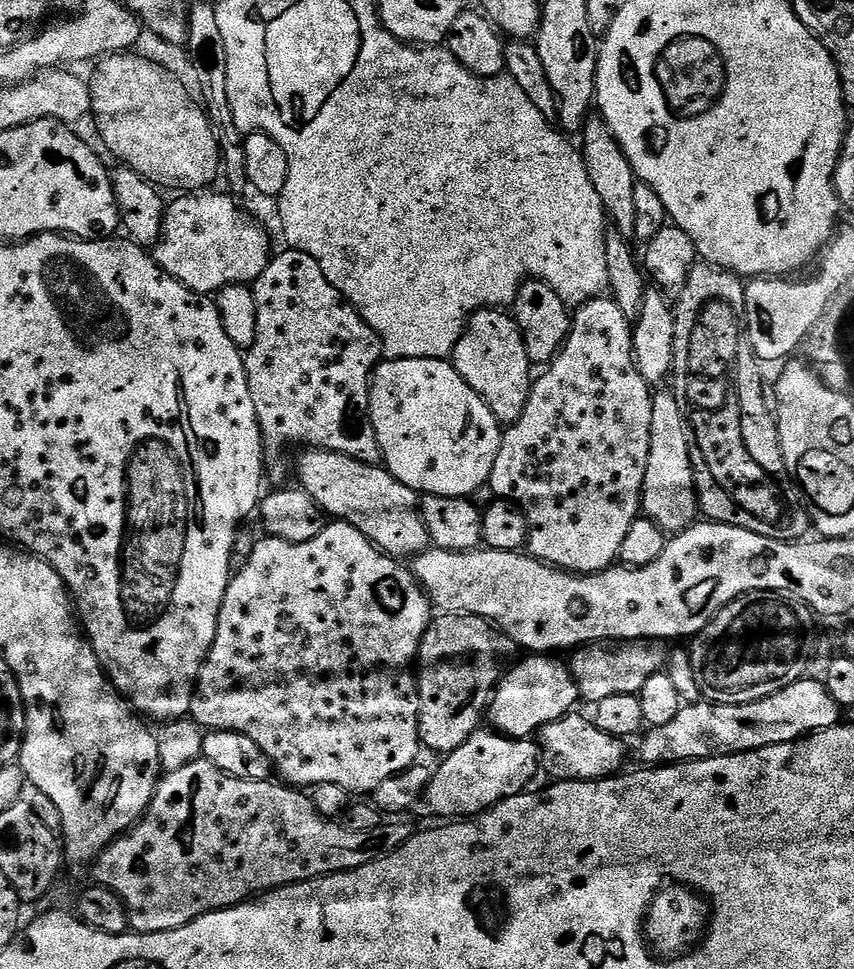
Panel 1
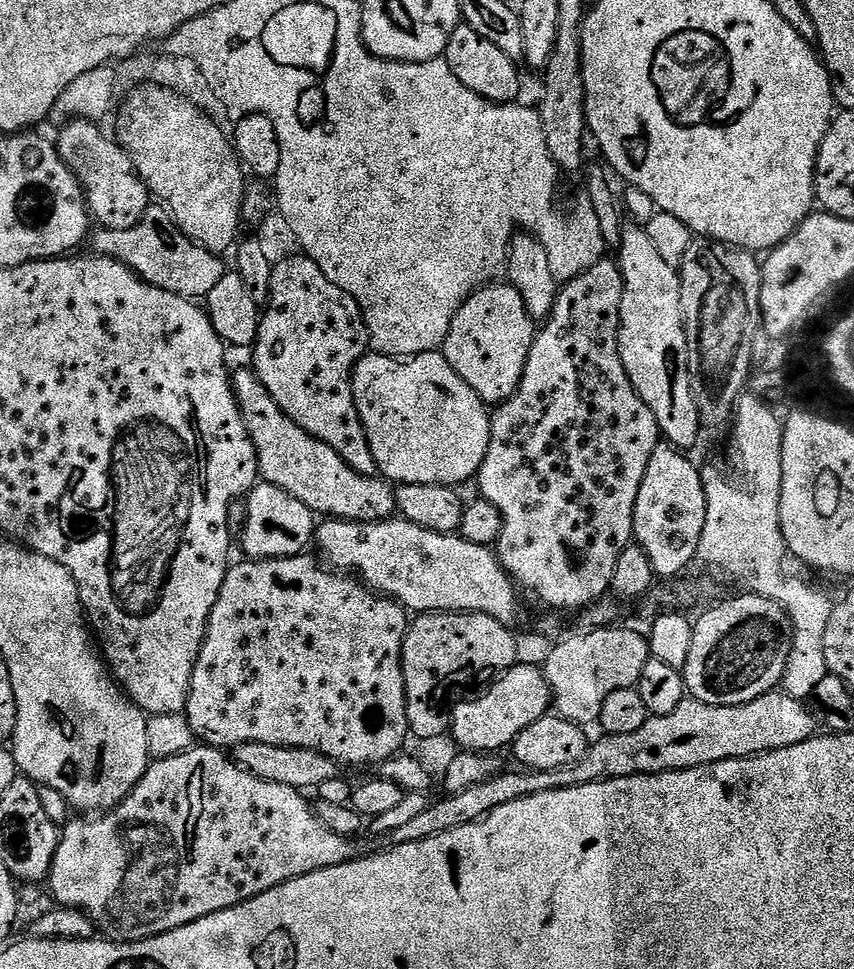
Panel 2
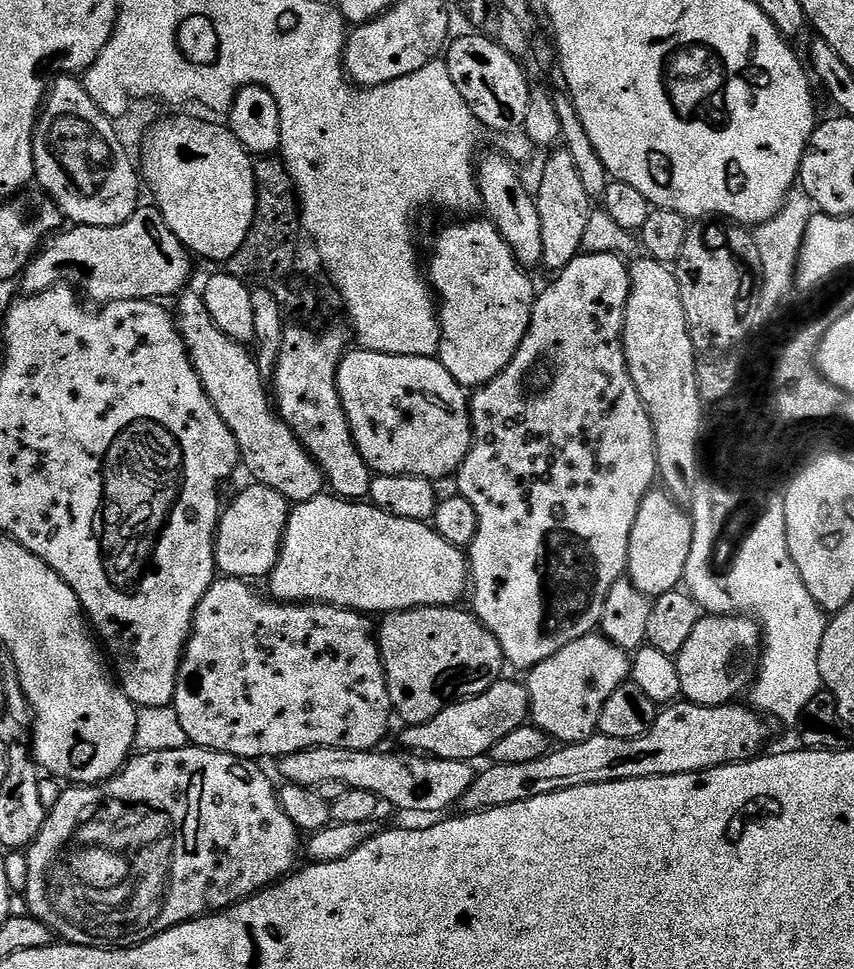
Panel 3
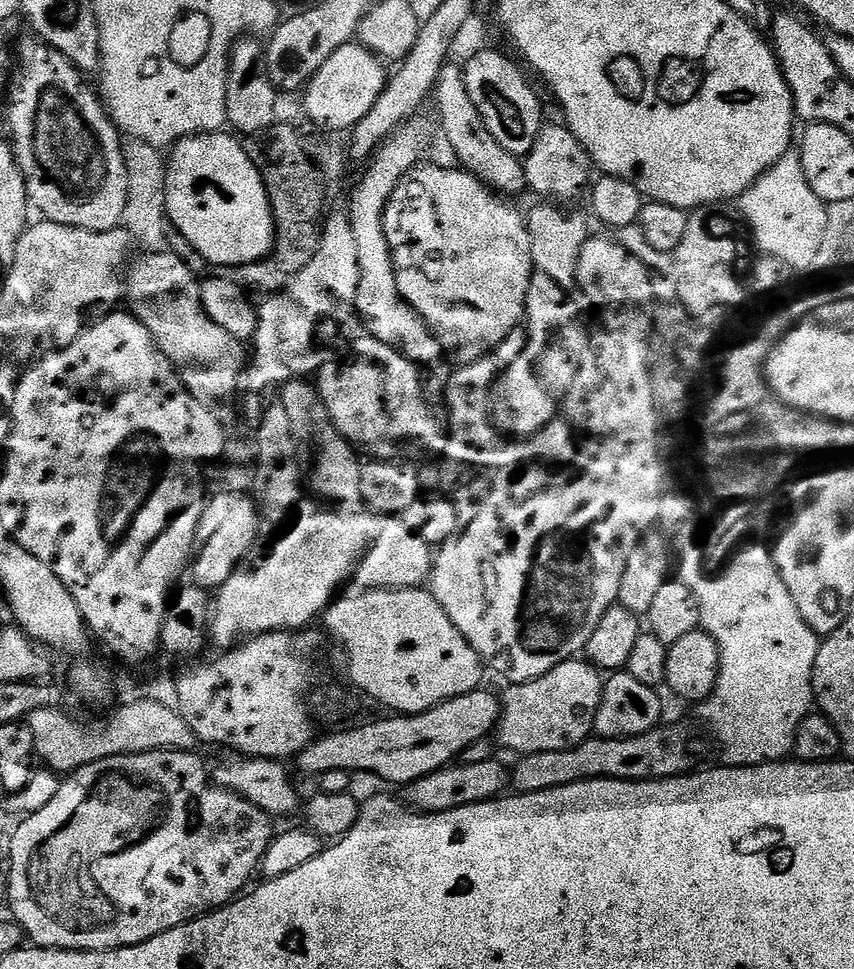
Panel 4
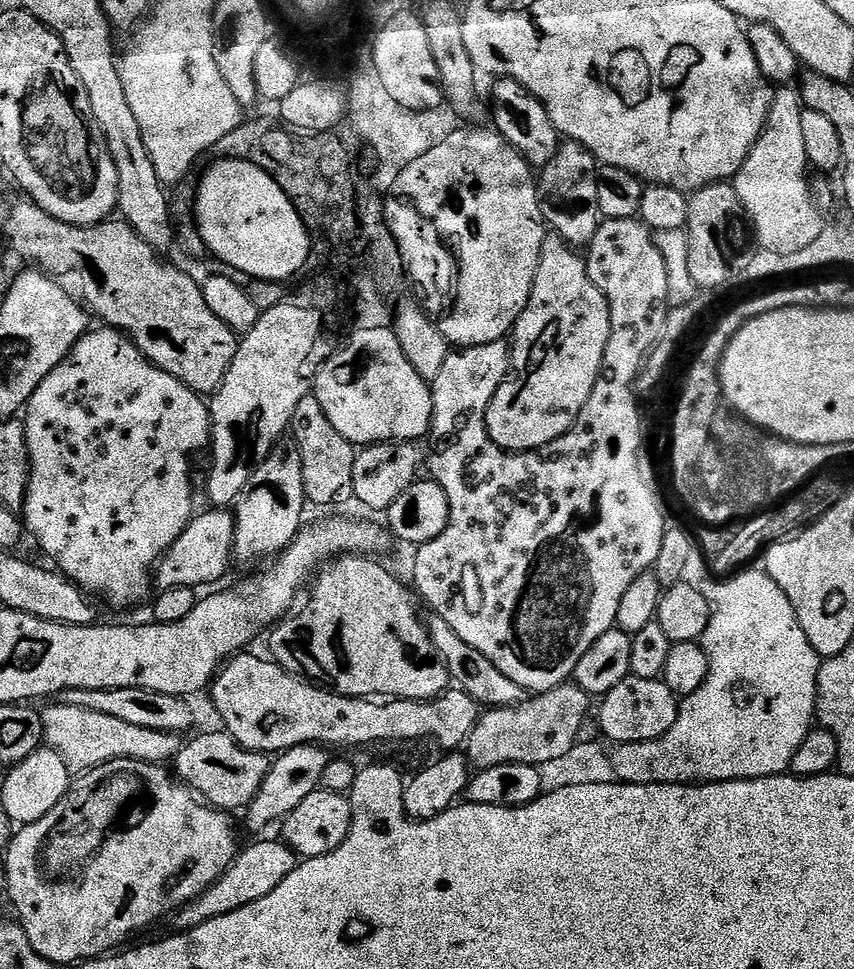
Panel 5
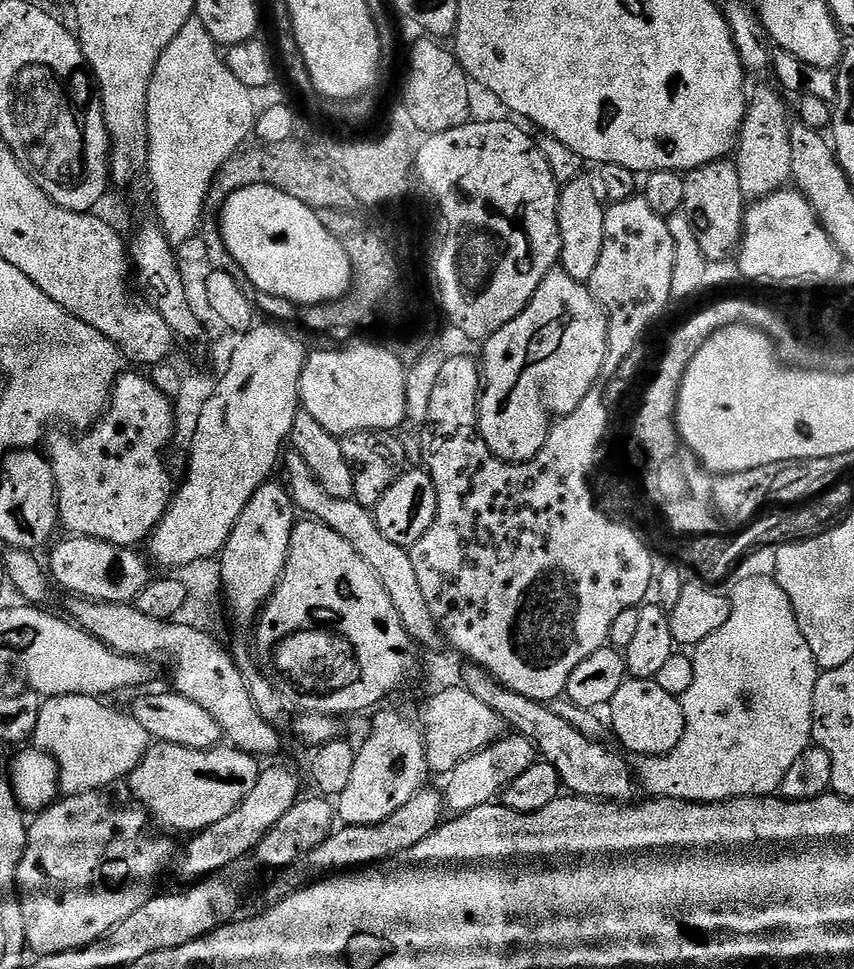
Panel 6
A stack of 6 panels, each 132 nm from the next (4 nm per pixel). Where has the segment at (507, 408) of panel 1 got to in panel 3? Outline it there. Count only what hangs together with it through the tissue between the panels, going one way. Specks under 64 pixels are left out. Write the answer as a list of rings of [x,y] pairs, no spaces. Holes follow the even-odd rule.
[[[468,218],[465,224],[448,224],[436,237],[432,240],[432,261],[427,261],[426,276],[430,281],[431,287],[434,289],[435,295],[438,297],[438,319],[440,321],[440,351],[438,359],[442,366],[446,366],[446,370],[450,370],[450,374],[455,380],[462,385],[465,390],[475,390],[484,384],[489,384],[491,380],[498,374],[502,374],[502,370],[506,370],[506,366],[510,366],[510,358],[514,358],[514,354],[518,350],[518,346],[522,346],[522,338],[526,338],[526,330],[530,326],[530,318],[532,317],[532,307],[536,304],[538,288],[532,285],[532,280],[527,276],[525,269],[516,261],[514,254],[510,250],[510,246],[502,238],[502,234],[495,228],[492,221],[487,218],[479,218],[480,220],[472,220],[476,218]]]

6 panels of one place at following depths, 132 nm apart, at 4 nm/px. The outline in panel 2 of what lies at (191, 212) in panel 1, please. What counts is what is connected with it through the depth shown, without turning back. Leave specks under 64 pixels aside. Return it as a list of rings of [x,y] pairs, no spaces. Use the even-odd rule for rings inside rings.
[[[164,206],[148,207],[144,217],[130,226],[130,230],[100,230],[97,233],[90,240],[90,244],[96,247],[93,248],[95,255],[121,260],[147,284],[179,296],[207,298],[210,290],[218,286],[218,278],[222,278],[226,271],[226,265],[220,261],[223,259],[217,253],[207,252],[201,244],[194,243],[189,236],[184,235],[173,220],[172,213]]]

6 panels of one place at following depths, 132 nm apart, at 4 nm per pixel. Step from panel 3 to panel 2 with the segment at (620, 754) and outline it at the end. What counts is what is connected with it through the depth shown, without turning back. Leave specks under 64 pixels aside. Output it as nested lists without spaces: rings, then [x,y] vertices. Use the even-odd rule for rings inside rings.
[[[773,690],[754,698],[754,702],[746,702],[738,706],[710,706],[701,700],[685,698],[670,714],[665,716],[649,716],[647,722],[634,734],[601,735],[601,740],[589,743],[581,760],[570,768],[554,769],[549,772],[517,770],[506,772],[502,776],[493,774],[488,779],[470,786],[462,792],[445,795],[445,800],[429,803],[418,818],[398,830],[389,832],[386,840],[389,845],[405,844],[406,842],[422,842],[426,838],[434,838],[446,830],[454,830],[458,826],[466,826],[483,816],[489,816],[498,806],[506,806],[506,802],[514,802],[518,798],[526,798],[534,794],[542,794],[559,788],[573,788],[576,784],[595,784],[597,780],[613,780],[627,776],[653,776],[659,772],[681,772],[687,768],[697,768],[703,764],[713,764],[723,760],[745,760],[748,756],[759,756],[761,752],[773,752],[779,748],[798,746],[798,742],[806,742],[817,735],[818,721],[812,715],[811,707],[805,701],[795,700],[783,690]]]

